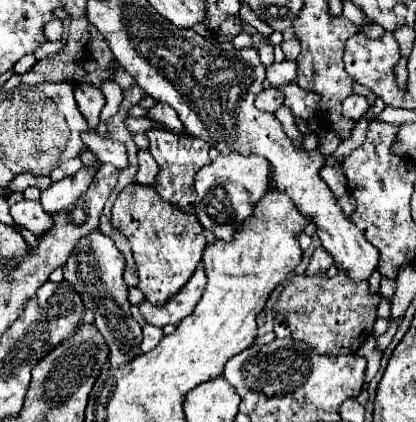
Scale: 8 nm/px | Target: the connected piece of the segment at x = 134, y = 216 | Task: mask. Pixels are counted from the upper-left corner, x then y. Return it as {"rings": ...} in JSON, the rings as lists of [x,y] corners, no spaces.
{"rings":[[[128,184],[112,206],[112,226],[128,238],[138,266],[138,288],[152,304],[166,302],[190,280],[206,248],[206,238],[196,214],[176,210],[176,206],[156,194],[154,186]]]}

